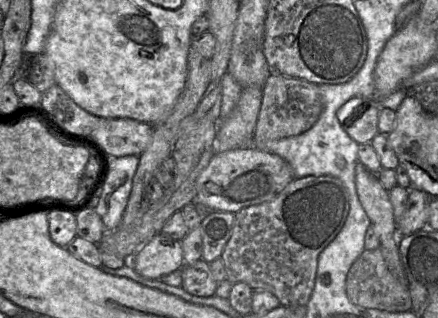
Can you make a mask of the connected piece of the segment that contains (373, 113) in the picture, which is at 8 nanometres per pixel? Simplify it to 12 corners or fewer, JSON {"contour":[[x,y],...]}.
{"contour":[[360,102],[361,112],[344,129],[358,145],[370,143],[379,132],[380,102]]}

